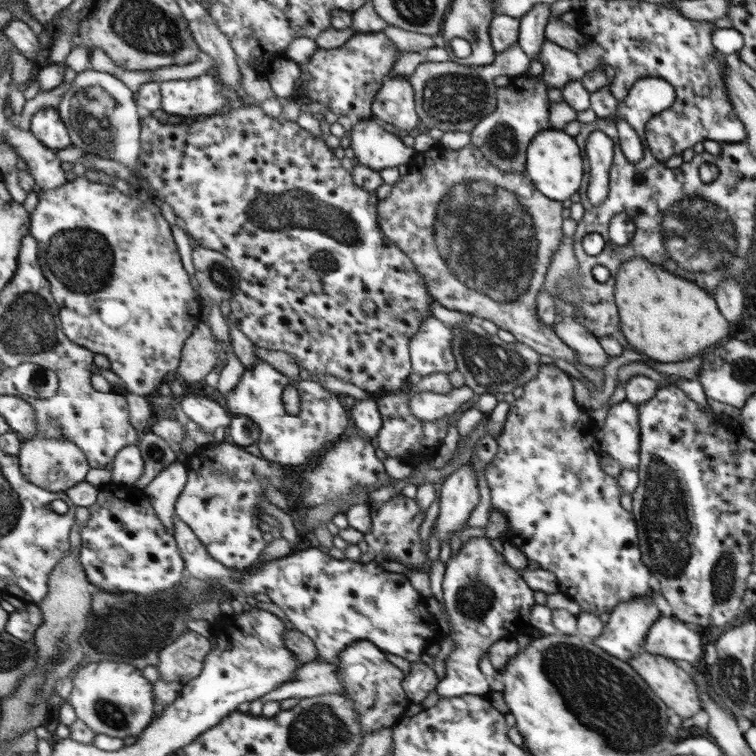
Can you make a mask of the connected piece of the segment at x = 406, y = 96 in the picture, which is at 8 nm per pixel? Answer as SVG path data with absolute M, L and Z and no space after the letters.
M396 76L384 82L375 98L374 116L395 126L400 134L414 130L420 122L415 109L415 92L406 77Z

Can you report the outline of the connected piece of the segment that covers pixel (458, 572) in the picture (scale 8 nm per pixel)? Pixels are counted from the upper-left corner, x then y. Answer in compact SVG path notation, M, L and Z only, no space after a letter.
M481 536L470 538L456 555L451 556L445 566L442 588L445 607L450 615L449 635L455 647L445 662L446 674L436 690L440 698L466 694L487 696L491 689L486 675L478 667L480 658L489 654L496 640L504 639L508 634L530 636L530 613L536 604L533 590L526 586L525 578L504 562L504 556L490 546L486 537Z

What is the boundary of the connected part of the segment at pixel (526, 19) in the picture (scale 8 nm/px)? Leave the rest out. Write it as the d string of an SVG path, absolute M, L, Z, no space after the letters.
M540 2L520 17L518 44L530 59L537 58L545 41L545 26L550 17L550 4Z

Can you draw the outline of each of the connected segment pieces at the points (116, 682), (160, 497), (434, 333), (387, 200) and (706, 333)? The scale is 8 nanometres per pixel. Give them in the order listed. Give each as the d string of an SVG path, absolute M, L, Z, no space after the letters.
M94 662L88 668L80 668L68 700L78 718L85 720L99 735L135 737L144 733L156 719L155 682L132 664Z
M176 462L163 470L147 487L159 515L165 520L166 526L175 534L175 516L180 495L189 483L189 470L186 463Z
M427 317L420 325L419 332L411 339L411 356L414 366L415 374L419 376L428 376L435 372L445 372L450 374L457 369L456 359L452 350L450 350L450 343L452 343L451 328L433 317Z
M438 142L430 149L430 152L424 152L424 164L420 166L420 174L418 174L418 164L415 163L415 157L418 153L413 155L409 163L409 171L406 175L400 177L392 187L391 192L384 199L378 202L379 225L383 229L383 233L387 235L392 242L395 242L400 250L403 250L414 263L414 266L419 270L419 274L424 278L431 297L435 302L438 302L442 307L450 310L458 310L464 314L470 314L476 320L486 319L494 322L499 329L509 330L516 341L521 344L530 346L532 350L536 350L540 355L551 356L552 358L562 358L566 362L579 362L579 356L572 348L569 348L555 333L552 326L546 326L540 319L538 319L538 310L534 302L540 293L538 288L542 288L545 282L546 270L550 264L552 256L559 250L562 244L562 203L553 199L549 199L536 186L535 183L525 174L518 174L517 172L507 172L500 170L494 163L490 161L478 150L472 143L464 146L459 150L445 149Z
M642 257L631 258L620 265L615 282L615 302L626 342L656 362L688 360L704 348L712 349L722 338L726 340L729 336L730 326L716 308L714 295L710 296L698 284L682 280Z

